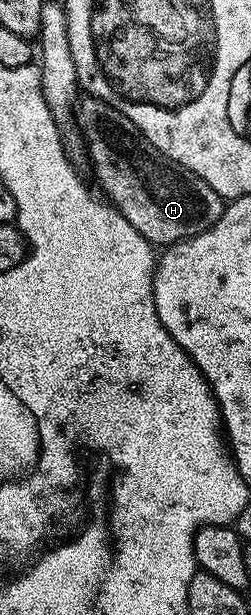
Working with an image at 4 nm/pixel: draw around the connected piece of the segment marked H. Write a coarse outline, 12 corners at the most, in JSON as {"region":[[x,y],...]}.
{"region":[[120,109],[77,115],[101,194],[165,249],[216,225],[216,189]]}

